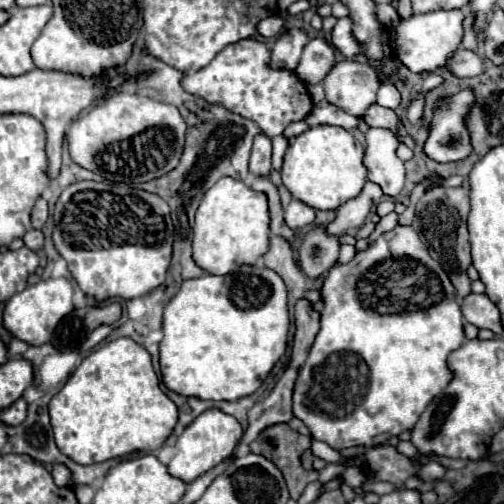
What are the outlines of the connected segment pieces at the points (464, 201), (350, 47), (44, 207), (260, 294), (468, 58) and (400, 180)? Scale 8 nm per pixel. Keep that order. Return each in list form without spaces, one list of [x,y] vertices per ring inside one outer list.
[[[434,188],[426,192],[418,204],[416,204],[416,218],[412,222],[412,228],[418,232],[420,240],[426,244],[430,256],[438,260],[452,280],[458,298],[466,298],[470,294],[470,278],[466,274],[470,260],[470,242],[468,242],[468,228],[466,228],[466,216],[470,212],[468,202],[468,190],[466,188]]]
[[[338,18],[336,26],[332,28],[332,46],[340,50],[348,60],[352,60],[360,52],[360,46],[352,36],[350,18]]]
[[[38,198],[34,204],[34,210],[32,210],[32,226],[40,230],[46,220],[48,220],[48,204],[44,198]]]
[[[240,266],[226,276],[204,274],[184,280],[180,292],[164,308],[164,338],[160,342],[164,384],[182,396],[196,396],[202,400],[238,400],[254,394],[286,352],[290,328],[286,300],[284,280],[270,268]]]
[[[460,46],[454,52],[454,56],[450,56],[450,60],[446,62],[446,70],[452,72],[454,76],[458,76],[458,78],[466,78],[466,76],[482,74],[486,70],[486,66],[484,66],[484,60],[478,54]]]
[[[370,128],[366,132],[364,166],[368,180],[376,182],[384,194],[398,196],[404,186],[404,162],[396,156],[398,136],[386,128]]]

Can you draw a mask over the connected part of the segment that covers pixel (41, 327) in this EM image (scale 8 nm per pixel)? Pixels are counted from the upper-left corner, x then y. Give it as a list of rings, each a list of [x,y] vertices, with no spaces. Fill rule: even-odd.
[[[48,278],[48,280],[40,280],[38,284],[26,286],[22,292],[14,294],[8,300],[4,308],[4,326],[12,332],[12,336],[32,346],[46,344],[52,338],[52,332],[58,326],[58,322],[74,310],[72,294],[74,294],[74,286],[70,278]]]

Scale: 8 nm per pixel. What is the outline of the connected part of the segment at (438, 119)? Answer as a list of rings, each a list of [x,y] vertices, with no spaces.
[[[462,90],[454,98],[438,106],[432,120],[430,138],[424,152],[436,162],[456,162],[472,152],[470,136],[464,126],[468,110],[474,106],[472,90]]]

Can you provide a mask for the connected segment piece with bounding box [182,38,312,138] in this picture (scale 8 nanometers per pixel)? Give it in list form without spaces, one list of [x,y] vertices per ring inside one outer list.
[[[240,40],[228,44],[206,68],[198,72],[186,72],[182,88],[210,104],[224,106],[226,110],[254,120],[268,138],[274,138],[286,130],[288,124],[304,120],[312,110],[312,98],[306,84],[298,80],[292,70],[276,70],[270,66],[270,50],[258,40]]]

